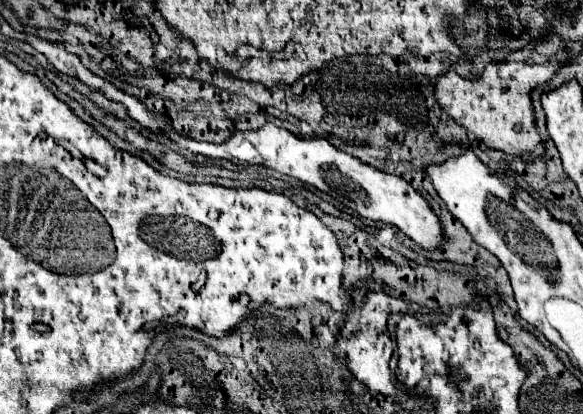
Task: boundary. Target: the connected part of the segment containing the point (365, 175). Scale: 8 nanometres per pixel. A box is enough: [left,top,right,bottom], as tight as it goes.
[56,66,442,250]

